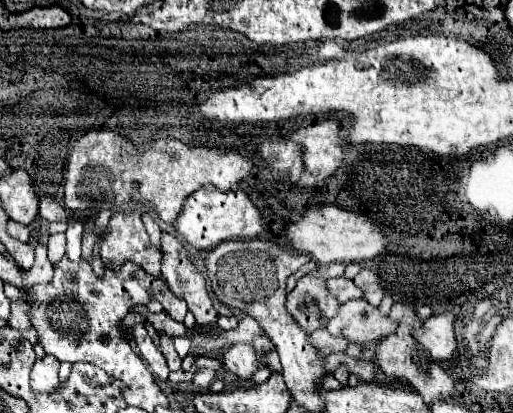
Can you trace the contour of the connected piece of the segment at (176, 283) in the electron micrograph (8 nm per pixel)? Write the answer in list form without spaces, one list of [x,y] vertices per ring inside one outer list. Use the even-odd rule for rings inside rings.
[[[162,233],[162,249],[164,279],[172,293],[188,303],[188,311],[196,317],[198,325],[214,325],[218,321],[218,313],[206,291],[206,279],[190,263],[182,243],[174,235]]]

